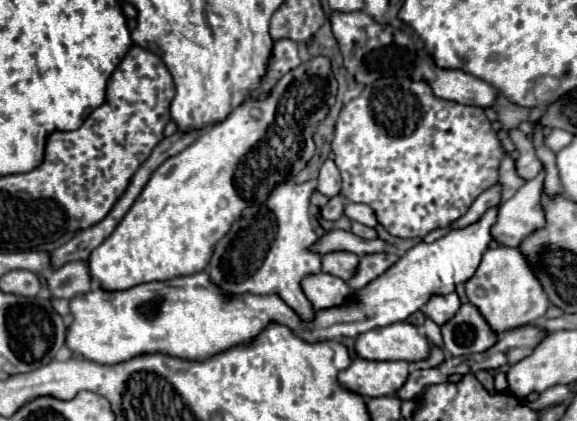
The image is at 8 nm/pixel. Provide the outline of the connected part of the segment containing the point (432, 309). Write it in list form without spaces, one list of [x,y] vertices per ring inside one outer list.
[[[453,292],[453,294],[447,294],[447,296],[433,296],[425,306],[423,306],[423,312],[425,316],[429,316],[433,322],[437,322],[439,326],[445,324],[449,318],[453,318],[453,314],[459,310],[461,306],[461,300],[459,296]]]

